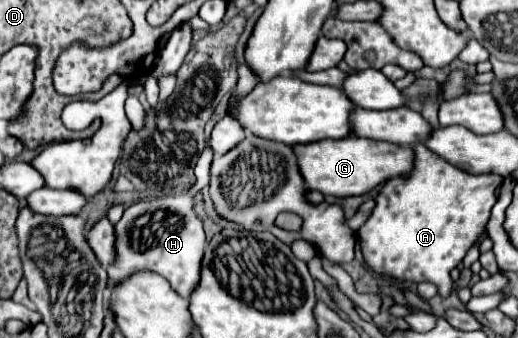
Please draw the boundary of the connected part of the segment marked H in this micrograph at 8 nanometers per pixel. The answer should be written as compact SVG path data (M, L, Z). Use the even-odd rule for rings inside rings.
M192 188L184 196L142 200L126 208L122 220L116 224L116 262L108 268L108 278L120 284L140 270L150 270L166 278L182 298L190 298L200 282L200 262L206 246L202 222L192 212L192 196L196 192L198 188Z

